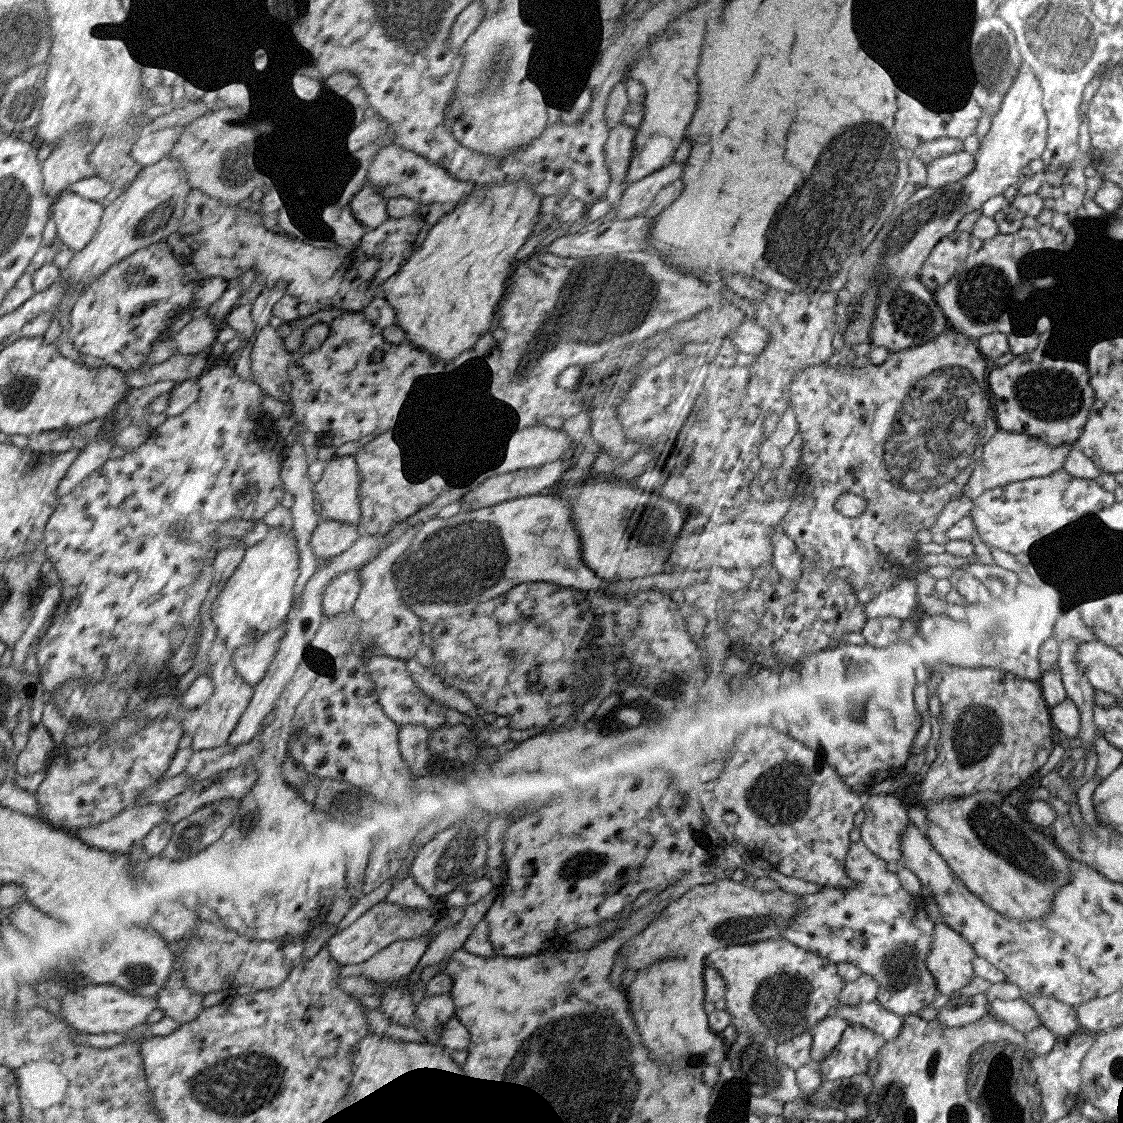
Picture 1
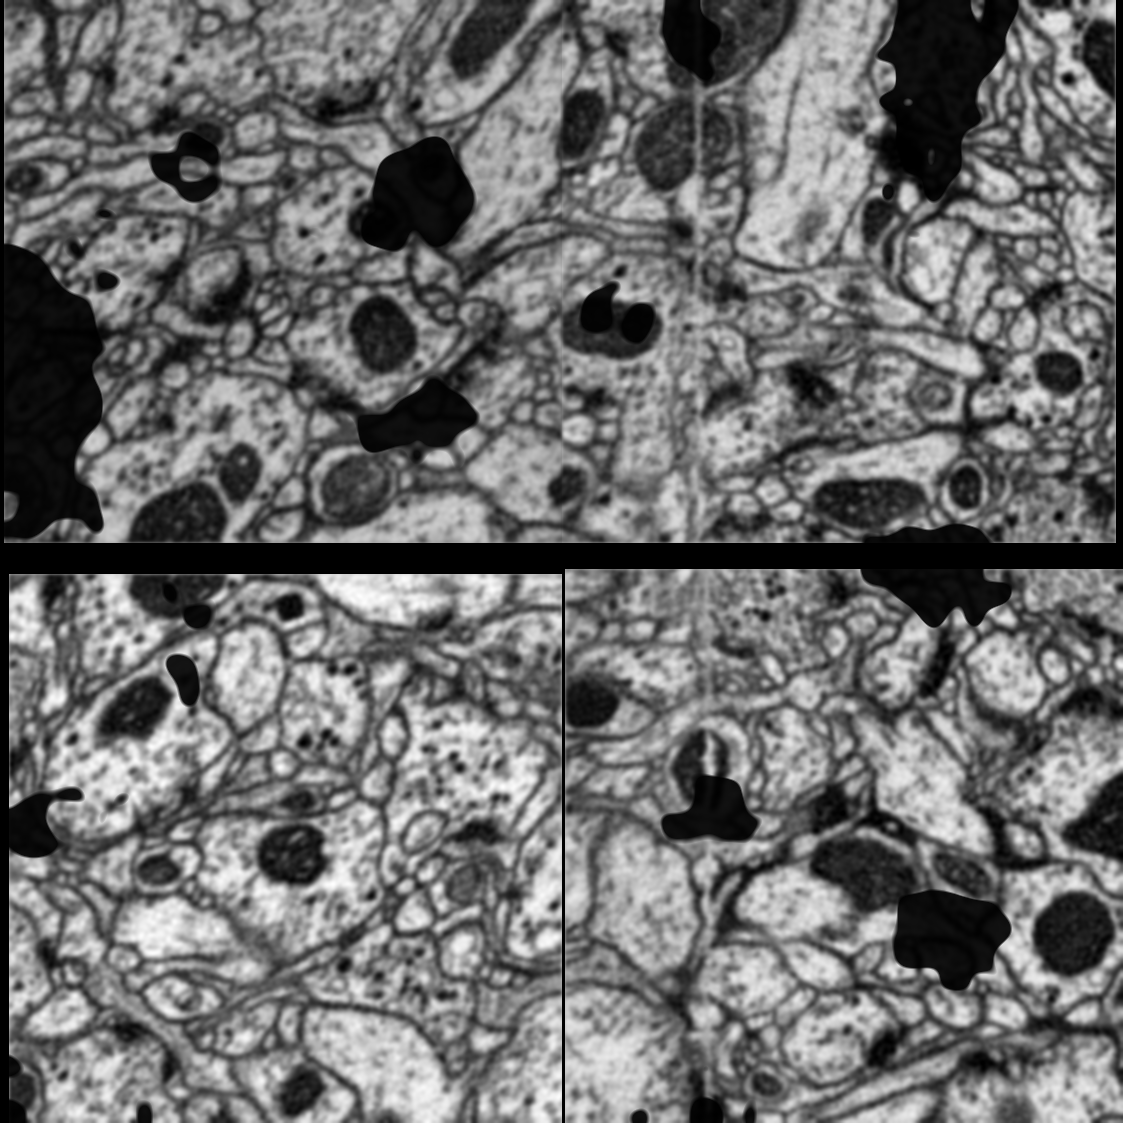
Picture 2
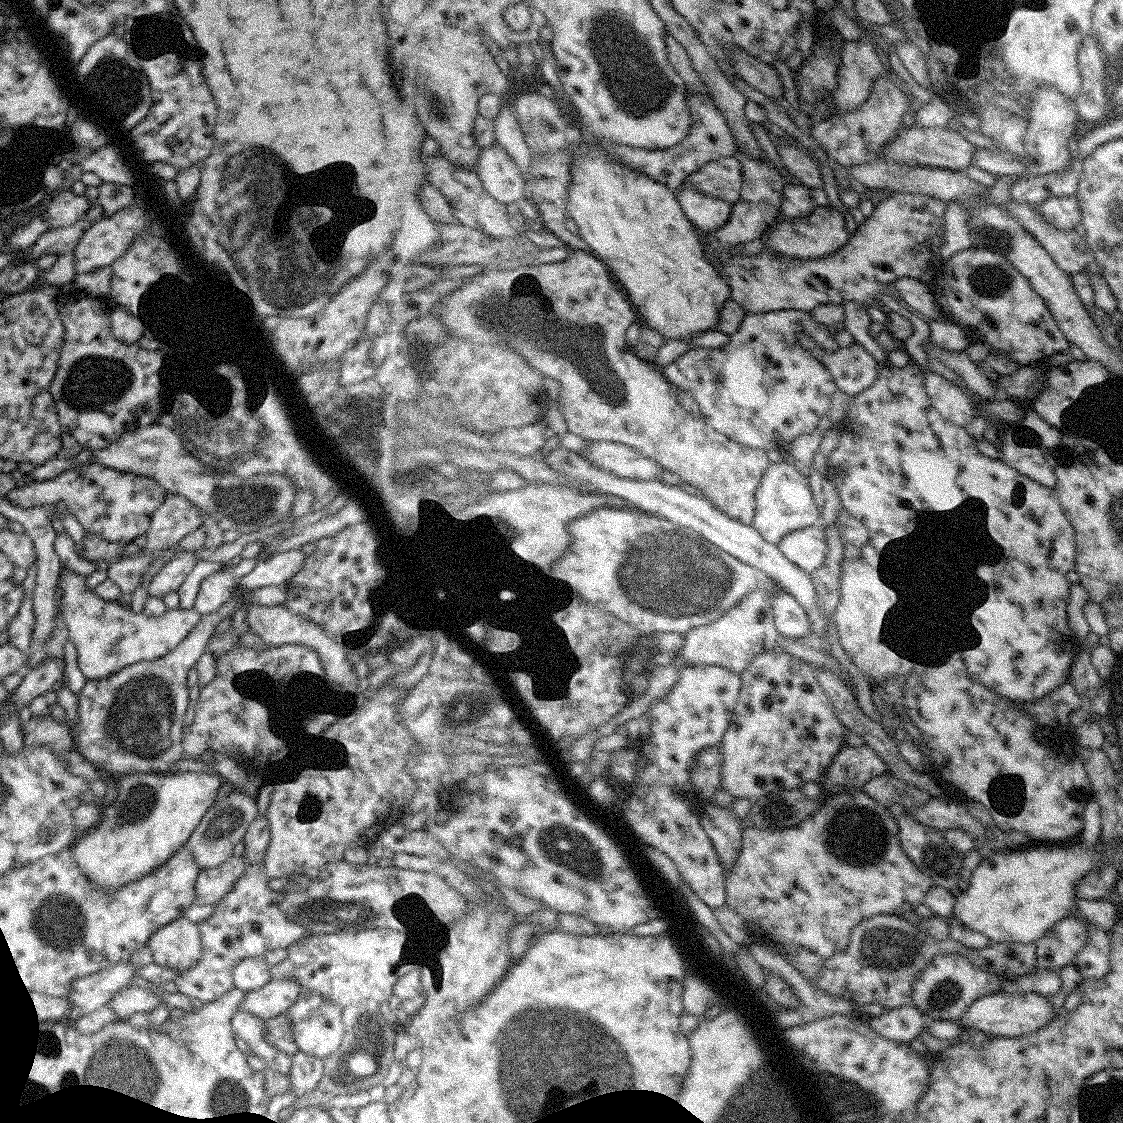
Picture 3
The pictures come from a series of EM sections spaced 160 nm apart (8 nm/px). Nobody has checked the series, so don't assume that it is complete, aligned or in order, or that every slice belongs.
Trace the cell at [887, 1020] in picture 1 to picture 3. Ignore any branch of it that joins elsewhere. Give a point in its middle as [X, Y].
[273, 998]

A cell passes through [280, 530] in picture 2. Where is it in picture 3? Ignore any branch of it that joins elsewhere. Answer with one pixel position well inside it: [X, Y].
[809, 548]

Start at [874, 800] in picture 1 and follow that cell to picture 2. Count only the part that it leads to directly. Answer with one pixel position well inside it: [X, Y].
[967, 888]

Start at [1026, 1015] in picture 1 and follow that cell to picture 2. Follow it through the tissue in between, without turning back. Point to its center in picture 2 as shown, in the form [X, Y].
[960, 1011]

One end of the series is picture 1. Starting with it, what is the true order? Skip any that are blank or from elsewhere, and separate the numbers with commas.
1, 3, 2

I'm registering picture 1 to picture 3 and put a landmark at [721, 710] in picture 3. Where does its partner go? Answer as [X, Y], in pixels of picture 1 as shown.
[396, 697]

